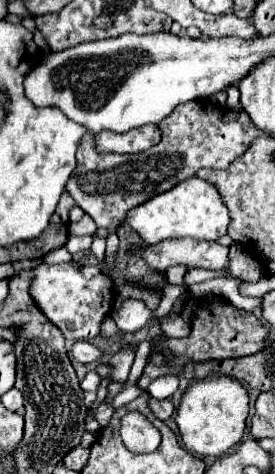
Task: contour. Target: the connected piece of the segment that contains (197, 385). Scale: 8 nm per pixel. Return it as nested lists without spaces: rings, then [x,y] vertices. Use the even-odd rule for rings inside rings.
[[[211,374],[203,380],[193,380],[181,396],[177,406],[175,422],[181,434],[181,440],[189,452],[195,456],[223,456],[235,444],[239,444],[245,418],[249,414],[249,394],[237,378],[229,378],[225,374]]]

